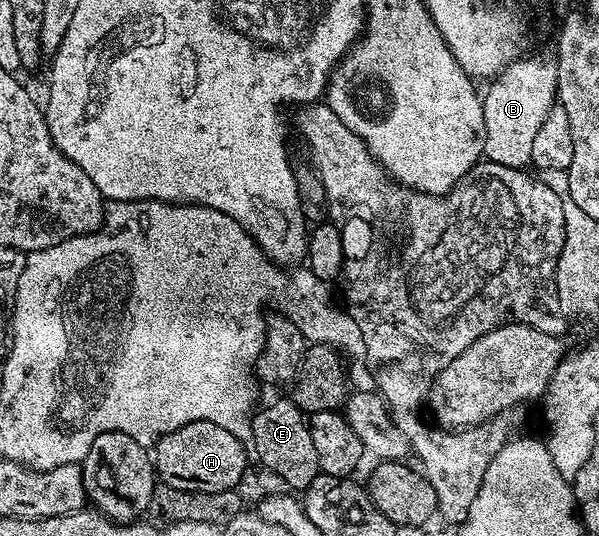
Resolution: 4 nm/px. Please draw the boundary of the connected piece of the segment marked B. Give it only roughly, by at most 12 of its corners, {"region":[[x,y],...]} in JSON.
{"region":[[555,56],[513,61],[482,97],[485,160],[531,164]]}

